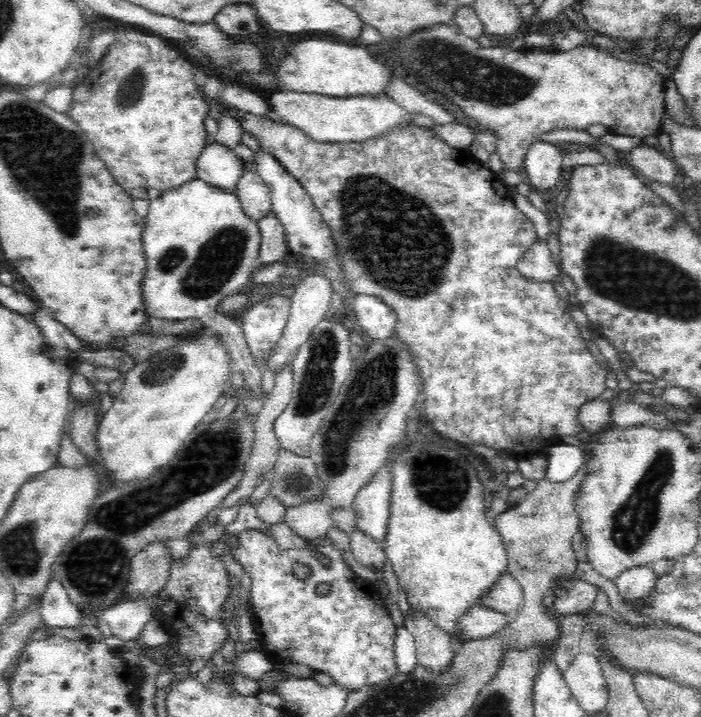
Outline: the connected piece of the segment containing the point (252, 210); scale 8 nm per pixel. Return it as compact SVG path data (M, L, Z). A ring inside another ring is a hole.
M248 166L240 180L238 180L238 192L242 210L254 222L258 222L272 210L271 192L264 179Z

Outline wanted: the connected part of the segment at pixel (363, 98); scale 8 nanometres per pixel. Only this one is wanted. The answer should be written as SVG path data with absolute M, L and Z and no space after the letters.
M280 89L276 93L272 93L268 102L270 102L269 107L271 110L277 114L276 116L279 121L299 128L306 136L320 142L347 143L363 141L372 137L379 137L387 133L392 127L407 127L408 125L416 127L410 120L412 113L408 113L402 109L386 94L382 94L382 96L356 94L354 96L336 97Z

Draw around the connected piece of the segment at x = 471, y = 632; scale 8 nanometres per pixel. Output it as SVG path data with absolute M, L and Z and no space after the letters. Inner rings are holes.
M474 605L457 620L457 626L459 626L461 636L471 641L494 636L512 622L508 620L505 613L483 605Z

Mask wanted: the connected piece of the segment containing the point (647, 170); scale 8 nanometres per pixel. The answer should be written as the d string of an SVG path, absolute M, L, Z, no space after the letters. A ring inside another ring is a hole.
M645 144L638 145L627 152L630 154L629 165L638 172L645 174L649 180L657 180L662 184L674 186L676 167L674 162L661 149Z

